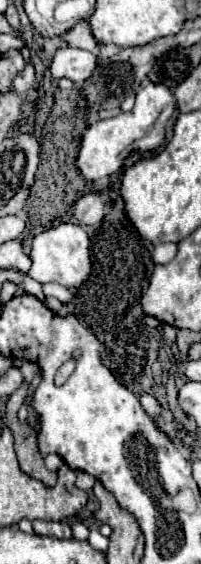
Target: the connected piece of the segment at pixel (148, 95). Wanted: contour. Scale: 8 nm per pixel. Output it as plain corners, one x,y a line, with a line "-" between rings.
148,84
136,94
136,104
130,112
122,112
114,118
92,124
82,136
82,148
76,160
80,174
86,180
100,180
112,176
124,166
124,160
132,152
154,152
164,144
166,122
176,110
176,100
162,84

